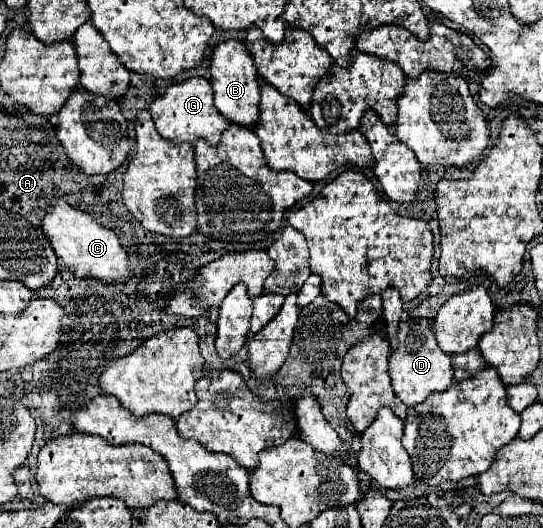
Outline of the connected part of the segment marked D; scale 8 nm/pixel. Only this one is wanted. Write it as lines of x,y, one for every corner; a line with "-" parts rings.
410,318
406,322
400,322
398,326
398,348
390,356
390,378
394,394
406,404
416,406
426,400
432,392
444,392
448,390
448,384
454,380
454,370
448,354
442,354
438,348
438,342
434,338
430,320
426,318

